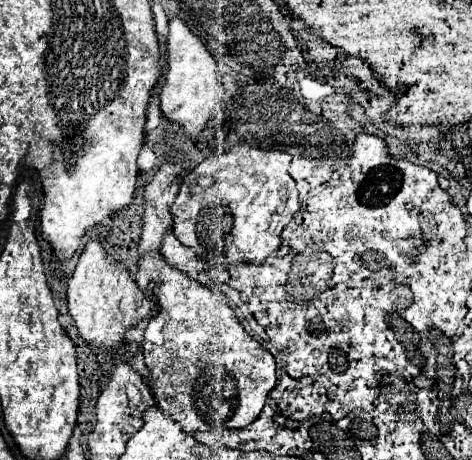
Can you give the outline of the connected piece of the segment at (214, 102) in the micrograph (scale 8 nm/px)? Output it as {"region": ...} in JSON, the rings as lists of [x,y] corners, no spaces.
{"region":[[[180,17],[170,19],[168,33],[168,53],[166,53],[166,73],[164,85],[160,89],[160,109],[162,113],[178,125],[184,125],[194,139],[206,125],[206,121],[216,113],[220,99],[224,95],[224,85],[216,71],[216,61],[204,47],[204,43],[180,21]]]}

